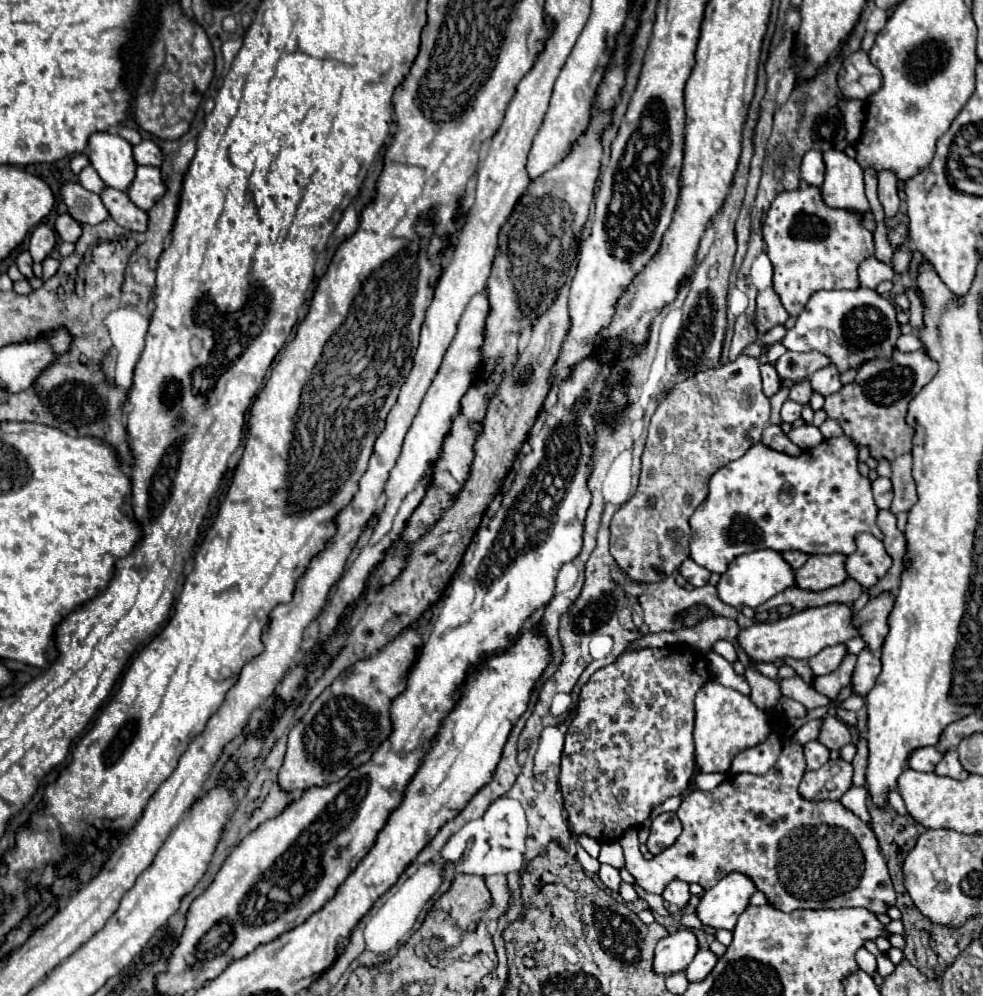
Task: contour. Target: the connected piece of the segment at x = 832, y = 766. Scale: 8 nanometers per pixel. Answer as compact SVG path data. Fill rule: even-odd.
M829 759L817 771L807 771L801 779L799 793L805 799L841 799L841 795L851 787L853 767L851 763L839 759Z

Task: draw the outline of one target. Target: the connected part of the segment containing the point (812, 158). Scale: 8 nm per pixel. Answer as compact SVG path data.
M807 151L801 163L801 179L809 185L821 185L825 179L825 161L821 151Z

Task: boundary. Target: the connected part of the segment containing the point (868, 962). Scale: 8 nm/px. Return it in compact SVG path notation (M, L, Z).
M861 947L861 949L857 951L857 963L859 963L859 967L861 967L867 975L875 977L875 973L877 973L877 961L875 961L875 957L873 957L865 947Z

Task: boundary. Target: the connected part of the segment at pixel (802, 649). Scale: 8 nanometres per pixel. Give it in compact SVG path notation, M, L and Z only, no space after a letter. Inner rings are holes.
M829 603L821 607L811 607L795 615L789 615L785 619L779 619L775 623L755 623L749 629L741 629L739 643L745 649L745 653L757 661L775 661L775 659L785 659L785 657L809 659L829 645L847 643L849 639L859 637L857 627L851 621L851 615L853 615L853 607L845 603Z

